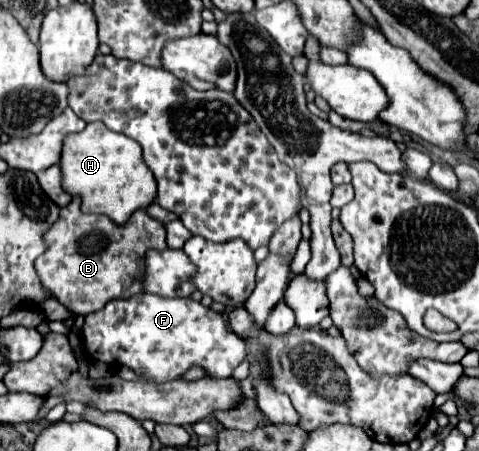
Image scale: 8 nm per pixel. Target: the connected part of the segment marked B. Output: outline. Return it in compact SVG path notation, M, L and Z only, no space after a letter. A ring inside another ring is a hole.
M73 198L65 208L59 212L59 220L45 232L47 252L35 260L35 270L45 288L53 292L53 296L71 312L75 314L91 314L103 308L109 300L115 298L129 298L141 292L143 284L143 256L147 256L149 248L167 248L165 244L165 228L159 220L147 216L143 210L137 210L131 220L123 226L111 222L107 216L101 214L83 214L79 210L81 200Z

